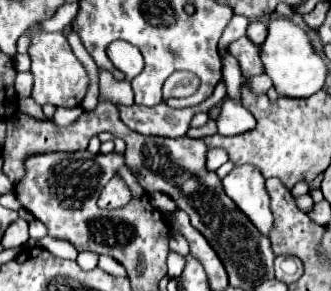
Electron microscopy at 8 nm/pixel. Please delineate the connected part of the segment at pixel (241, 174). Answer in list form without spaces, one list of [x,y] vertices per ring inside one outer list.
[[[235,166],[225,178],[223,188],[227,196],[239,206],[239,210],[253,222],[253,226],[269,238],[273,230],[273,214],[269,208],[269,194],[265,190],[265,178],[251,166]]]

